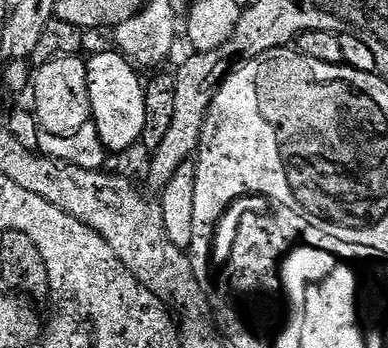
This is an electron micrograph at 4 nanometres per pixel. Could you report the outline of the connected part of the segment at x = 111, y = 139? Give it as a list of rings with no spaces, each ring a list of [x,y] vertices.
[[[110,50],[97,52],[92,59],[86,60],[86,65],[87,88],[91,98],[91,118],[106,150],[113,153],[113,151],[127,151],[134,143],[138,144],[142,140],[145,129],[145,83],[142,78],[139,80],[140,72],[134,63],[119,54],[118,50]]]

